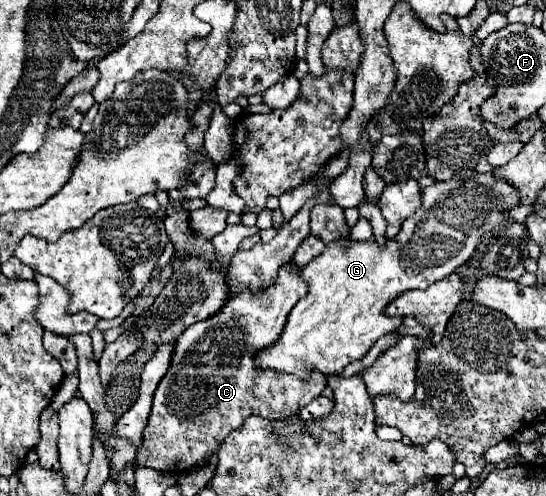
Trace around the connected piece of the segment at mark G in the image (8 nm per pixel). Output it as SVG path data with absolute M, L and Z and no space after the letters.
M472 175L470 179L452 177L450 181L442 181L426 187L422 191L422 197L424 197L422 207L410 219L404 221L398 237L388 239L384 249L380 249L374 239L368 239L362 243L348 241L348 245L344 239L340 239L340 241L328 243L324 253L312 259L302 269L304 283L308 285L308 297L302 297L296 303L296 307L290 311L284 331L276 339L276 343L266 349L258 349L254 353L254 363L258 369L292 373L300 381L302 379L308 381L312 371L320 371L322 375L342 373L342 369L348 363L362 359L382 335L388 335L398 325L402 325L402 317L384 315L384 309L390 301L394 301L404 291L426 289L432 283L454 273L460 265L464 265L472 257L476 245L482 239L506 229L506 223L504 223L506 211L520 205L518 191L502 179L494 179L492 175L484 175L484 177Z

